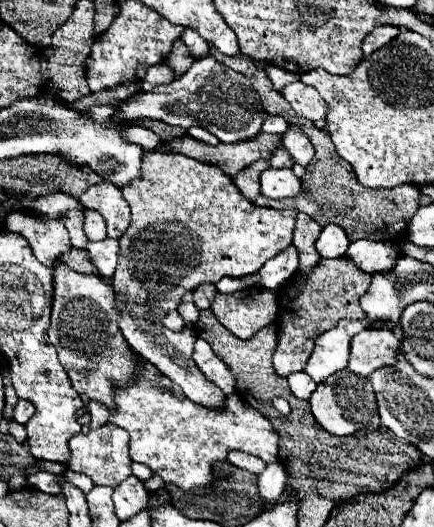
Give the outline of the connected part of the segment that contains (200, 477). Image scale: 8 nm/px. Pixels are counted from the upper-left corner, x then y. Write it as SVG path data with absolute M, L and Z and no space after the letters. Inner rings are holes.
M145 363L135 385L117 393L115 415L111 415L101 403L89 403L91 429L99 428L107 421L123 427L131 437L129 449L133 461L147 465L165 483L179 485L185 493L193 493L195 489L203 493L211 491L217 479L213 465L217 461L227 461L227 453L233 449L257 455L265 463L277 461L279 433L273 429L269 419L265 419L239 395L227 395L223 409L203 407L187 399L183 391L179 391L179 387L175 389L157 369L155 373L147 373L147 369L155 367Z

